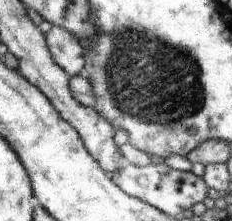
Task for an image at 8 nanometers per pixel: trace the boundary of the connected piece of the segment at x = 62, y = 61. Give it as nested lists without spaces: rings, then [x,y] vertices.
[[[53,25],[46,37],[50,44],[54,61],[71,77],[85,71],[85,54],[78,38],[63,27]]]

